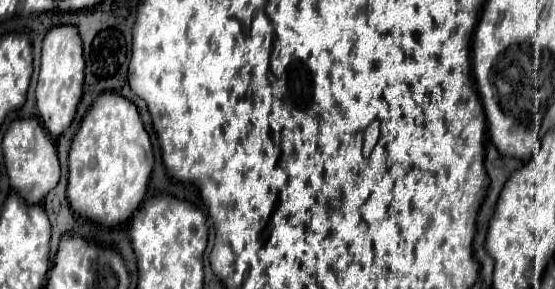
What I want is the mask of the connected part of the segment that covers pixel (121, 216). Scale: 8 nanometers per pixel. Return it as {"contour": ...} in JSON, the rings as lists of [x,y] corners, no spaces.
{"contour":[[[101,93],[83,117],[69,151],[67,199],[75,213],[109,229],[119,229],[141,207],[153,171],[153,147],[137,107],[117,95]]]}

